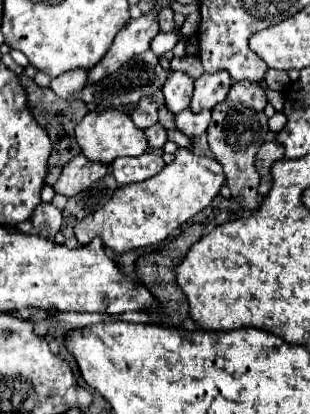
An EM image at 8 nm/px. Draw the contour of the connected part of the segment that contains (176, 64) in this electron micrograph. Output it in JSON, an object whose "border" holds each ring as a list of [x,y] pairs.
{"border":[[[186,55],[186,57],[182,57],[182,59],[172,59],[170,61],[170,69],[172,71],[184,71],[184,73],[188,73],[192,79],[198,79],[200,75],[202,75],[202,63],[200,63],[200,59],[198,59],[198,55]]]}

